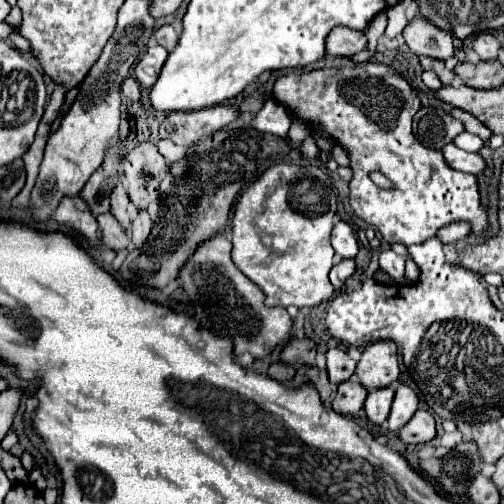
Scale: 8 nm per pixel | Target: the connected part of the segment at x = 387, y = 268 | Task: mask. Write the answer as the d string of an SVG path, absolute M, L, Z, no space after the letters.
M391 249L379 253L379 267L385 273L389 273L397 283L407 283L405 277L403 277L403 273L405 273L405 261L397 253L393 253Z

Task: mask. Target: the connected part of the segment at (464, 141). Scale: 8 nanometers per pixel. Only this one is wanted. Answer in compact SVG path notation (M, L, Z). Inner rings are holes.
M459 133L453 143L459 147L459 149L465 149L465 151L479 151L483 147L483 139L479 135L473 135L473 133Z

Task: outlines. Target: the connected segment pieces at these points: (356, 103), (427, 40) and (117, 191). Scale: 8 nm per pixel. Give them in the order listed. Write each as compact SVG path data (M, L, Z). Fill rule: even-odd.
M359 63L341 69L321 69L315 73L291 69L277 79L275 99L289 107L295 115L309 121L313 127L321 125L337 143L341 143L349 151L353 169L353 181L349 185L351 207L359 219L379 229L379 233L389 245L403 243L409 247L415 243L423 243L435 237L439 227L451 221L469 221L473 225L473 235L479 235L487 227L487 211L479 201L477 177L471 173L451 169L439 151L427 149L415 139L411 131L411 121L421 107L419 97L415 95L411 85L389 65ZM371 171L383 173L393 183L393 187L391 189L377 187L369 179Z
M425 17L409 21L403 29L403 39L407 47L417 55L427 55L443 61L453 57L451 33L431 25L431 21L427 21Z
M119 183L111 193L111 213L123 225L123 229L131 227L131 217L127 213L127 205L129 205L129 195L127 195L125 187Z

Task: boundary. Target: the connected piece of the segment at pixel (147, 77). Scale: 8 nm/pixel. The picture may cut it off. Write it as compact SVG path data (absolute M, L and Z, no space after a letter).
M155 45L155 47L149 47L147 53L143 55L143 59L135 65L135 77L141 85L145 87L151 87L155 85L159 73L161 73L161 67L167 59L167 51L161 47L161 45Z

